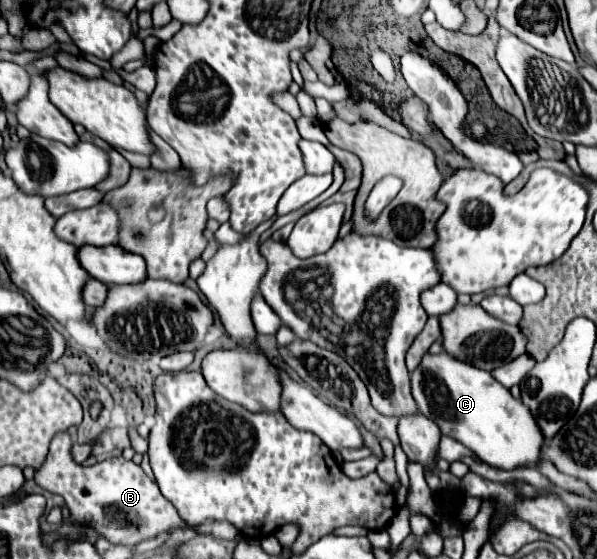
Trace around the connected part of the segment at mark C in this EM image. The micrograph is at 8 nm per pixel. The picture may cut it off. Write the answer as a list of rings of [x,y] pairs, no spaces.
[[[442,351],[438,355],[426,353],[422,363],[416,367],[416,371],[412,371],[410,377],[412,377],[412,397],[418,405],[418,411],[422,415],[426,415],[428,419],[432,419],[440,427],[442,435],[448,435],[448,437],[460,441],[484,463],[510,471],[510,469],[518,469],[518,467],[536,465],[542,459],[542,447],[544,447],[546,439],[544,439],[542,429],[538,427],[536,419],[530,415],[528,407],[520,399],[514,399],[512,393],[504,385],[500,385],[490,373],[476,369],[474,365],[454,361],[452,355]]]

